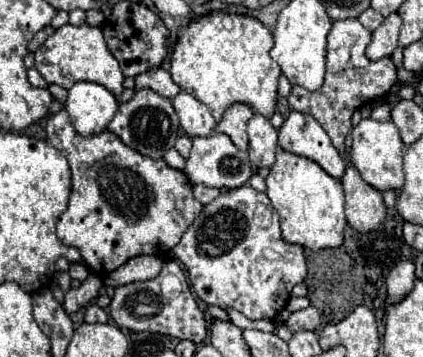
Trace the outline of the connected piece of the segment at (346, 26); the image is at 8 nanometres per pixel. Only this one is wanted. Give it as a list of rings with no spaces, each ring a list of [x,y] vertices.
[[[358,19],[336,21],[328,37],[324,85],[318,91],[292,87],[292,93],[288,97],[292,111],[304,111],[322,125],[322,129],[328,133],[328,137],[332,139],[332,145],[340,151],[340,155],[344,155],[344,137],[352,129],[352,123],[350,123],[352,113],[364,103],[382,99],[390,91],[390,87],[396,83],[396,67],[390,57],[384,57],[380,61],[366,59],[364,51],[368,43],[370,43],[370,31],[362,27]]]

